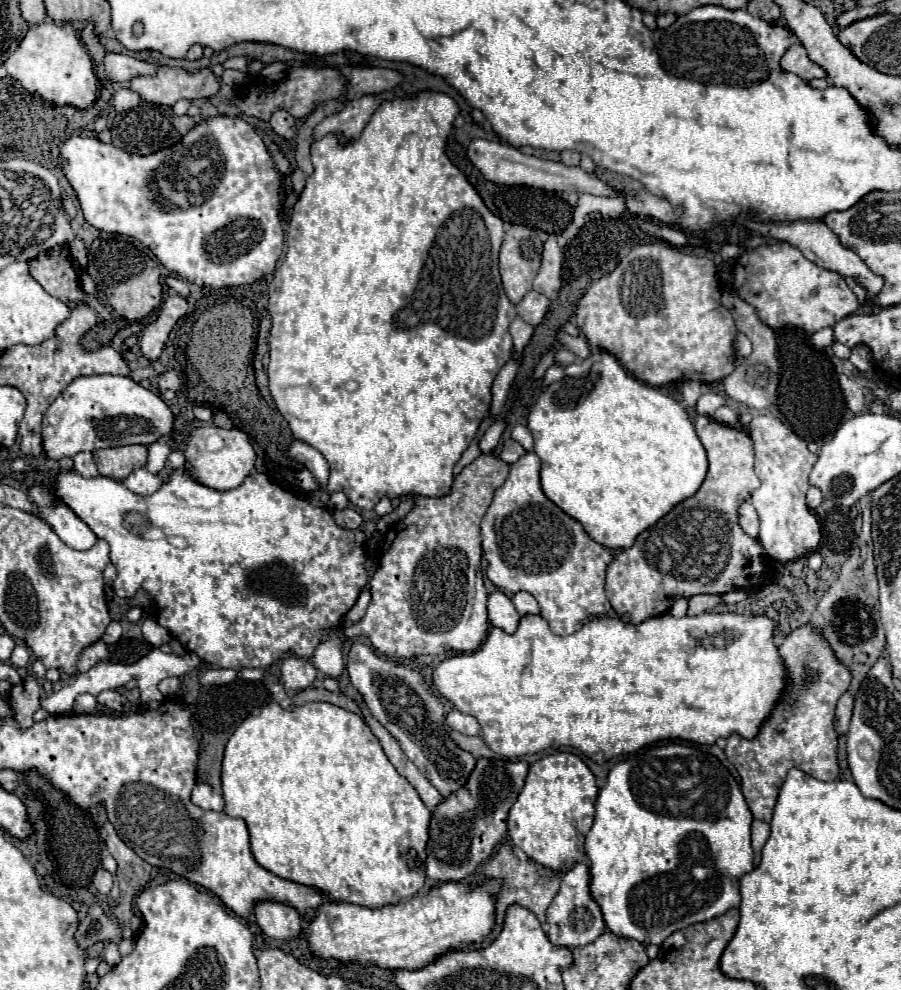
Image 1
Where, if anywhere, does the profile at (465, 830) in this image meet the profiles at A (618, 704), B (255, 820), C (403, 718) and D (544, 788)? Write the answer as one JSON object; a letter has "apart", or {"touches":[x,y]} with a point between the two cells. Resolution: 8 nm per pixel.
{"A":{"touches":[509,758]},"B":{"touches":[426,848]},"C":{"touches":[466,783]},"D":{"touches":[516,799]}}

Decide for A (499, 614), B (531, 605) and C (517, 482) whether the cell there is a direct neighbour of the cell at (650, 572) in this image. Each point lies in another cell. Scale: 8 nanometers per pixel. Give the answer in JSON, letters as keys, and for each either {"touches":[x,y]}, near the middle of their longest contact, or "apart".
{"A":"apart","B":"apart","C":{"touches":[604,584]}}

